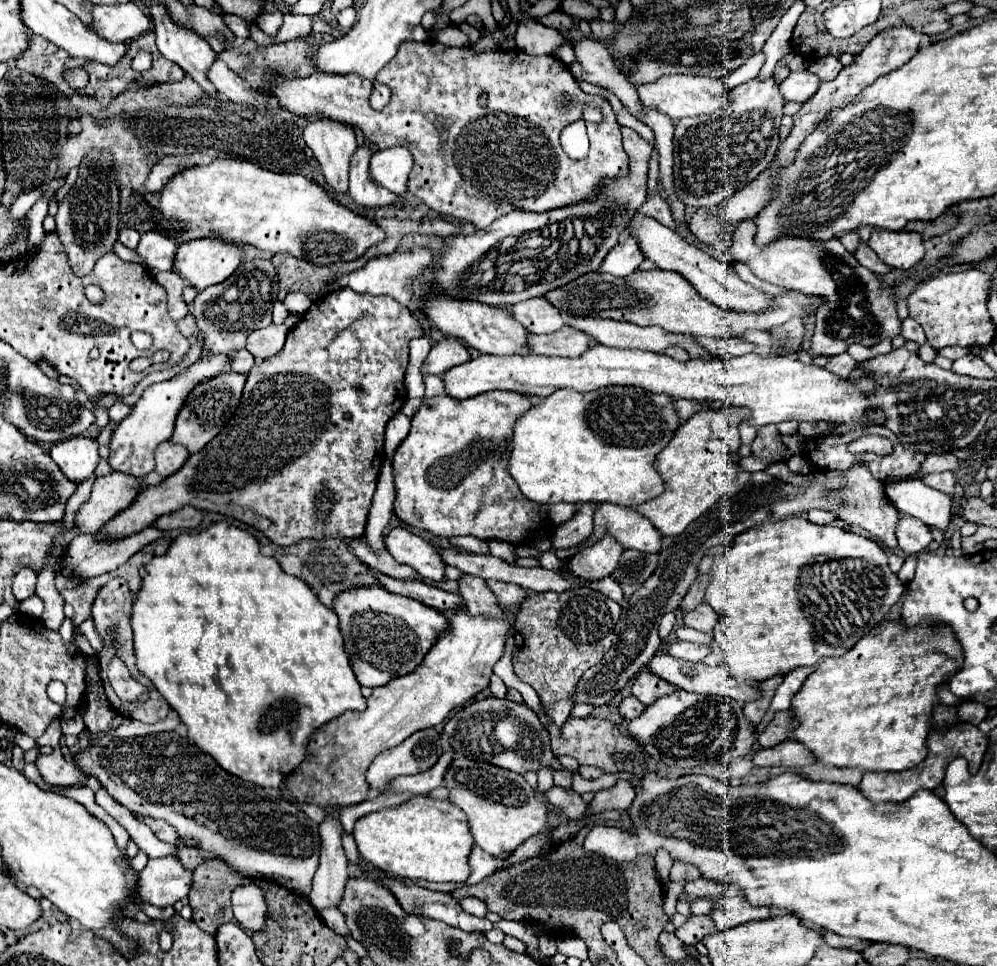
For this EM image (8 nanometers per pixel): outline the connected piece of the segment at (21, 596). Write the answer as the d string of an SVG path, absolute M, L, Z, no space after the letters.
M23 568L13 580L13 596L19 602L33 596L35 594L35 580L37 580L37 574L33 570L29 570L29 568Z

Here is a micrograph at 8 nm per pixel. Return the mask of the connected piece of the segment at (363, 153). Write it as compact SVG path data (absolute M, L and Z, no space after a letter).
M357 146L351 158L349 170L349 196L361 206L387 206L397 200L397 196L383 186L379 186L369 174L371 150L367 146Z

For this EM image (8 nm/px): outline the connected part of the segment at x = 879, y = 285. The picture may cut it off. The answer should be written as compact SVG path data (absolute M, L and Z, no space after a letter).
M745 220L737 226L737 232L733 236L733 256L747 264L755 276L761 280L767 280L771 284L783 286L787 290L801 292L809 298L821 298L825 300L825 306L817 308L817 324L815 324L815 334L811 338L811 354L823 354L823 356L835 356L847 352L847 348L855 342L865 344L865 346L875 346L885 338L895 338L901 334L901 320L897 316L897 306L895 306L895 288L885 282L881 282L871 270L863 268L853 254L849 254L839 240L827 240L817 244L817 240L777 240L777 244L771 244L769 248L757 248L753 242L755 236L755 222Z

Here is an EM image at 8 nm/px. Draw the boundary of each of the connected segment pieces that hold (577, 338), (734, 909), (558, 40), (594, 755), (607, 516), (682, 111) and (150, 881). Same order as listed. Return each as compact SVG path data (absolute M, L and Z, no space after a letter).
M563 326L561 330L553 332L553 334L545 334L545 336L529 334L529 340L527 340L527 348L533 354L571 356L571 358L581 356L591 344L593 344L593 338L589 338L589 334L569 328L569 326Z
M725 894L715 900L713 912L711 912L711 918L715 920L717 930L729 930L749 920L765 920L769 916L771 916L771 908L751 906L745 896L725 896Z
M531 16L519 18L514 39L517 48L535 56L551 56L555 54L557 46L565 42L565 36L561 32L539 24Z
M569 716L565 726L555 726L553 720L549 720L549 734L551 734L551 750L553 750L555 756L569 754L579 764L597 766L603 772L615 772L613 756L617 752L635 752L639 748L639 744L633 742L627 734L619 732L617 724L613 724L609 720L593 718L593 716L589 716L589 718L573 718L573 716Z
M601 504L595 512L595 526L585 546L597 542L605 532L615 536L625 548L635 548L641 552L657 554L661 550L663 536L661 532L637 510L615 506L615 504Z
M663 76L653 84L643 84L637 88L639 100L645 106L657 108L665 112L671 120L681 120L687 116L701 116L709 112L717 112L731 104L731 90L721 78L705 78L705 76Z
M165 856L165 858L155 858L155 860L149 860L147 866L139 872L139 896L153 904L153 906L173 906L177 900L185 898L191 890L191 884L193 884L193 872L191 870L185 870L185 866L181 864L179 858L175 856Z

